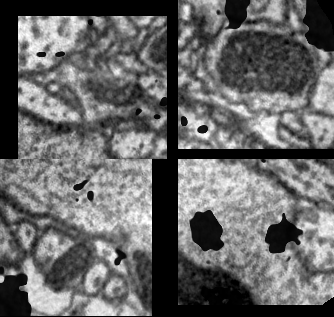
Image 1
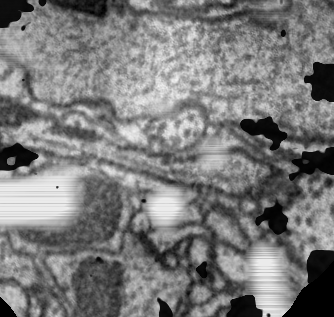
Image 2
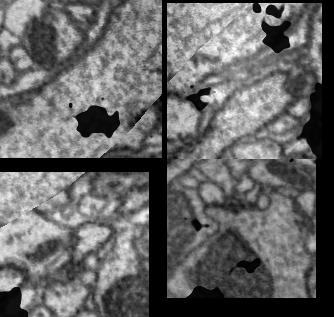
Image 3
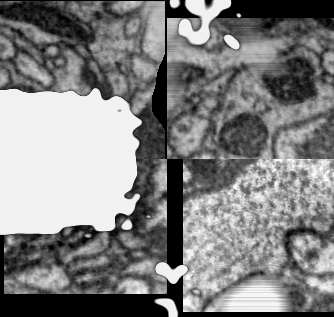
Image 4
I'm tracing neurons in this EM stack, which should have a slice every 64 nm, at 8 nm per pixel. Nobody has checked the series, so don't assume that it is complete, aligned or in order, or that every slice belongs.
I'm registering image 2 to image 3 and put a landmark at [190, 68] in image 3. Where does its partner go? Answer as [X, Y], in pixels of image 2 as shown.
[231, 101]

